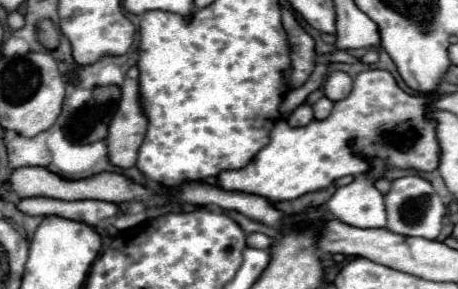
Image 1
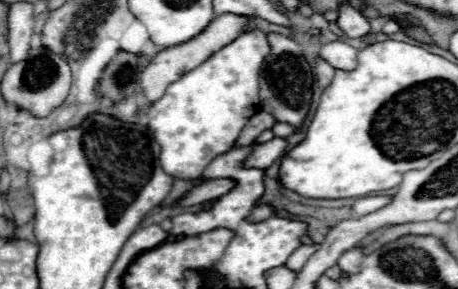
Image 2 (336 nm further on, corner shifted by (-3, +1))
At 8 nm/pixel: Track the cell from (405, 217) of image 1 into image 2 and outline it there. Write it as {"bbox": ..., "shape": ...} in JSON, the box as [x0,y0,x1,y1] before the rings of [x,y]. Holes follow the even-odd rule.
{"bbox":[353,196,391,216],"shape":[[[365,196],[365,198],[359,198],[359,200],[353,204],[353,212],[355,212],[355,216],[371,214],[371,212],[383,208],[389,200],[391,200],[389,196]]]}

